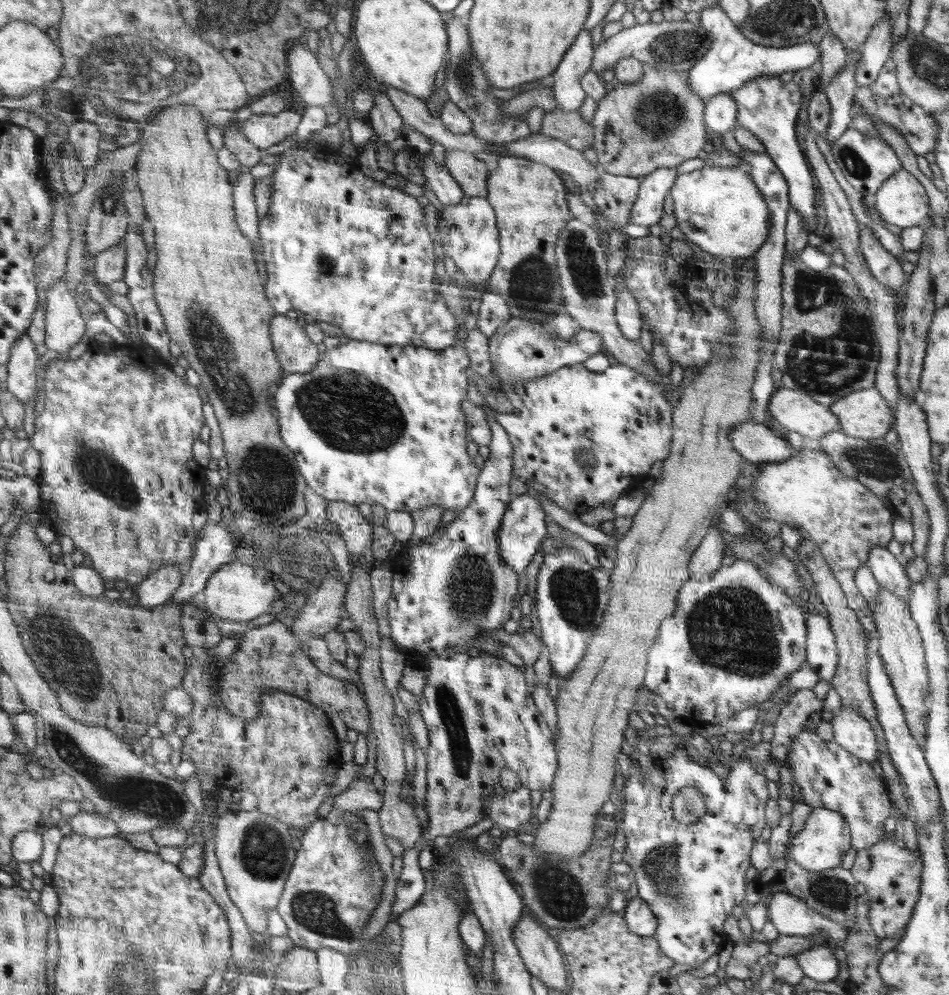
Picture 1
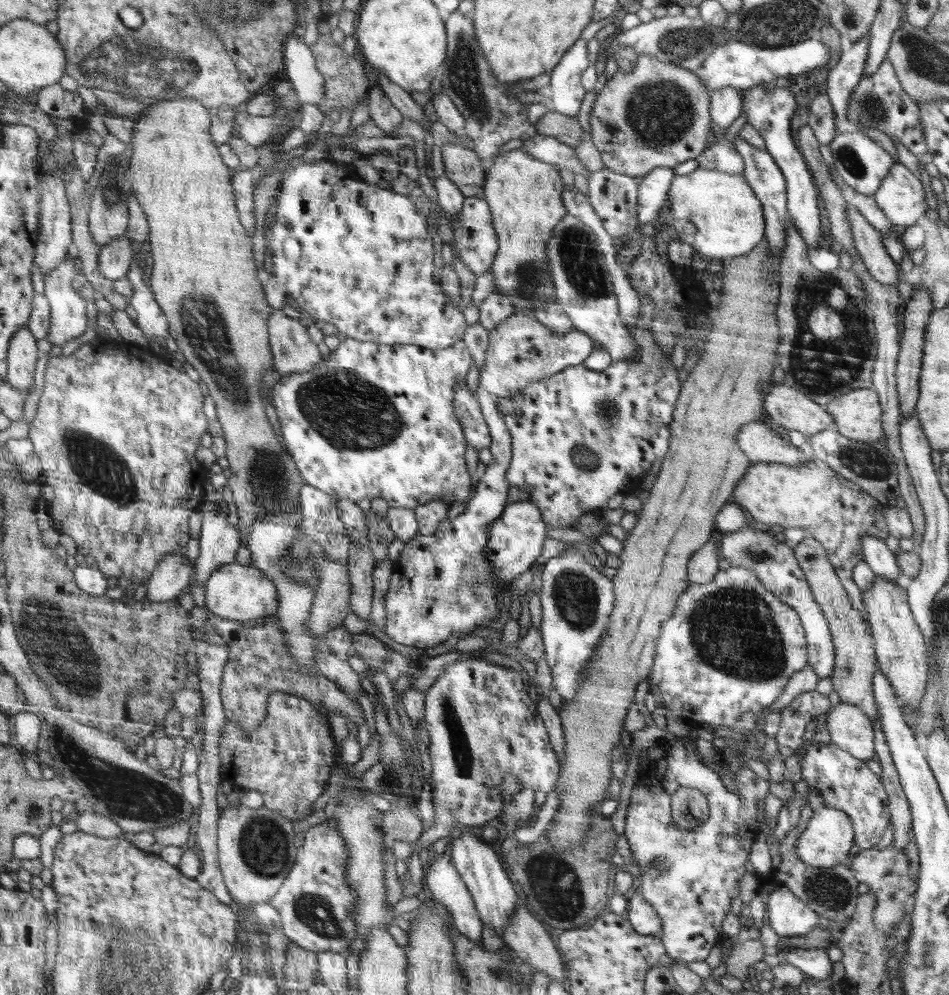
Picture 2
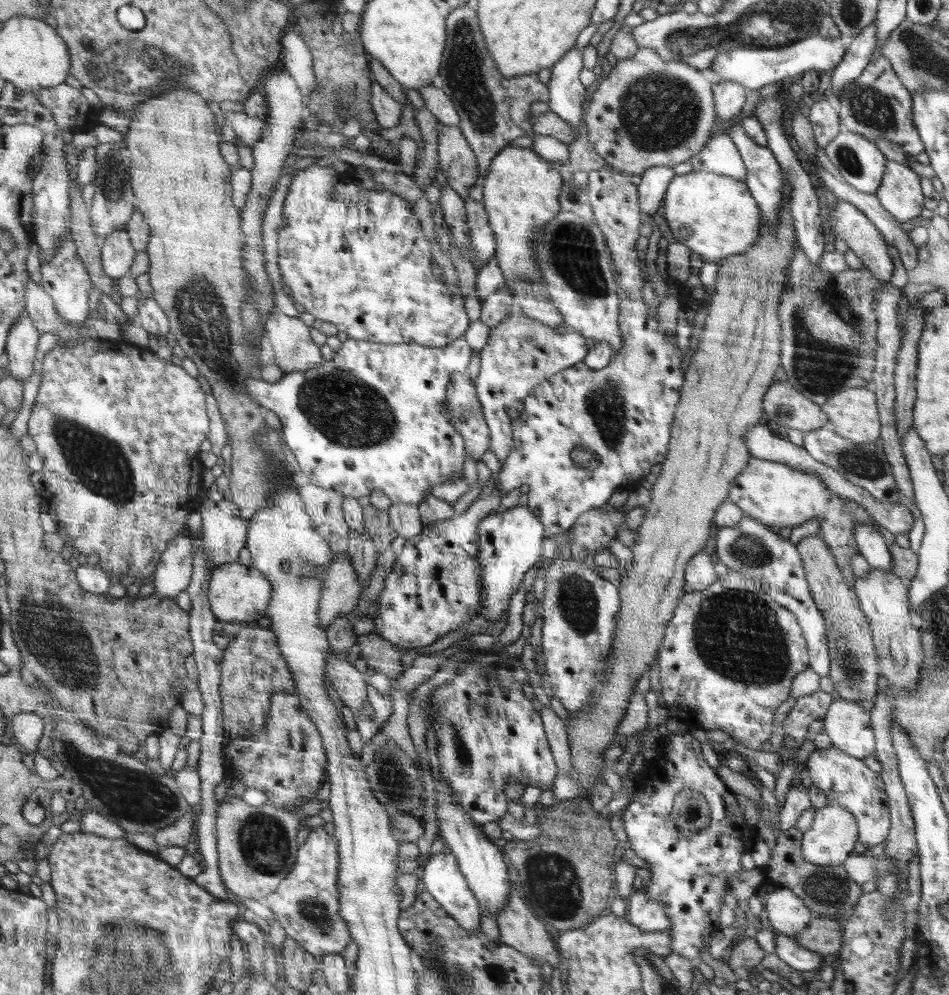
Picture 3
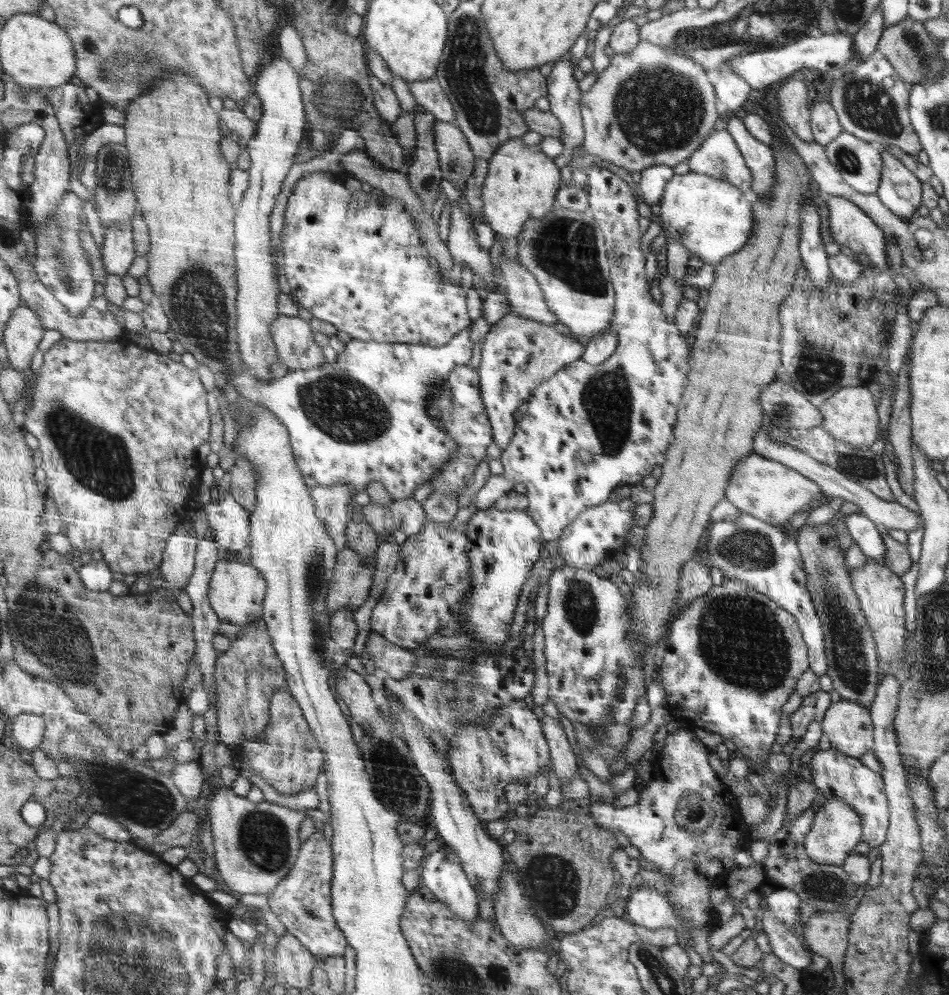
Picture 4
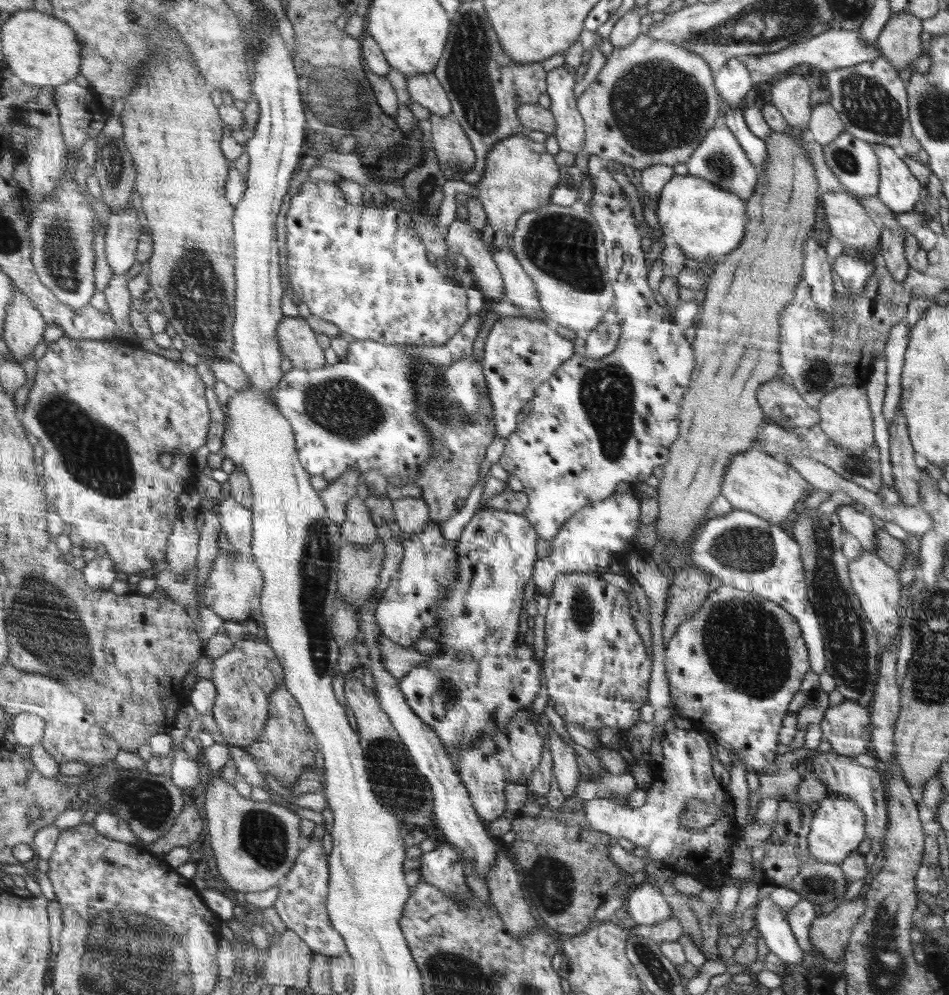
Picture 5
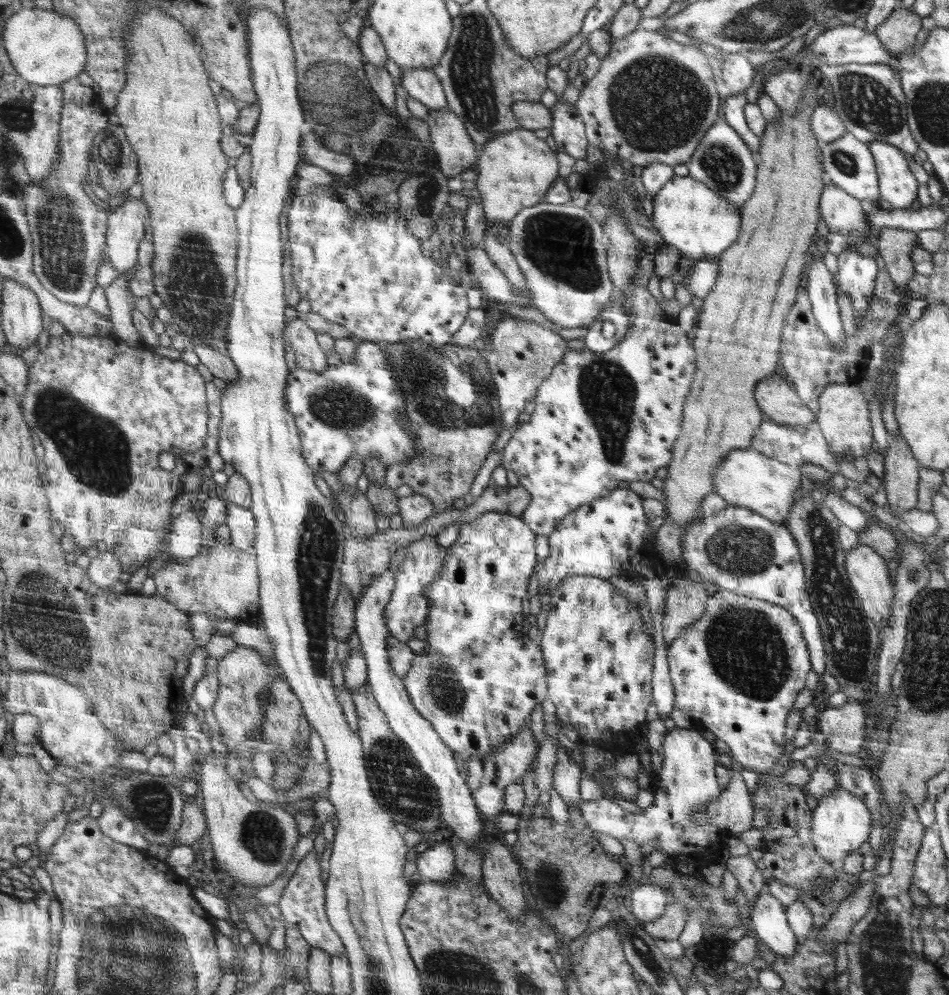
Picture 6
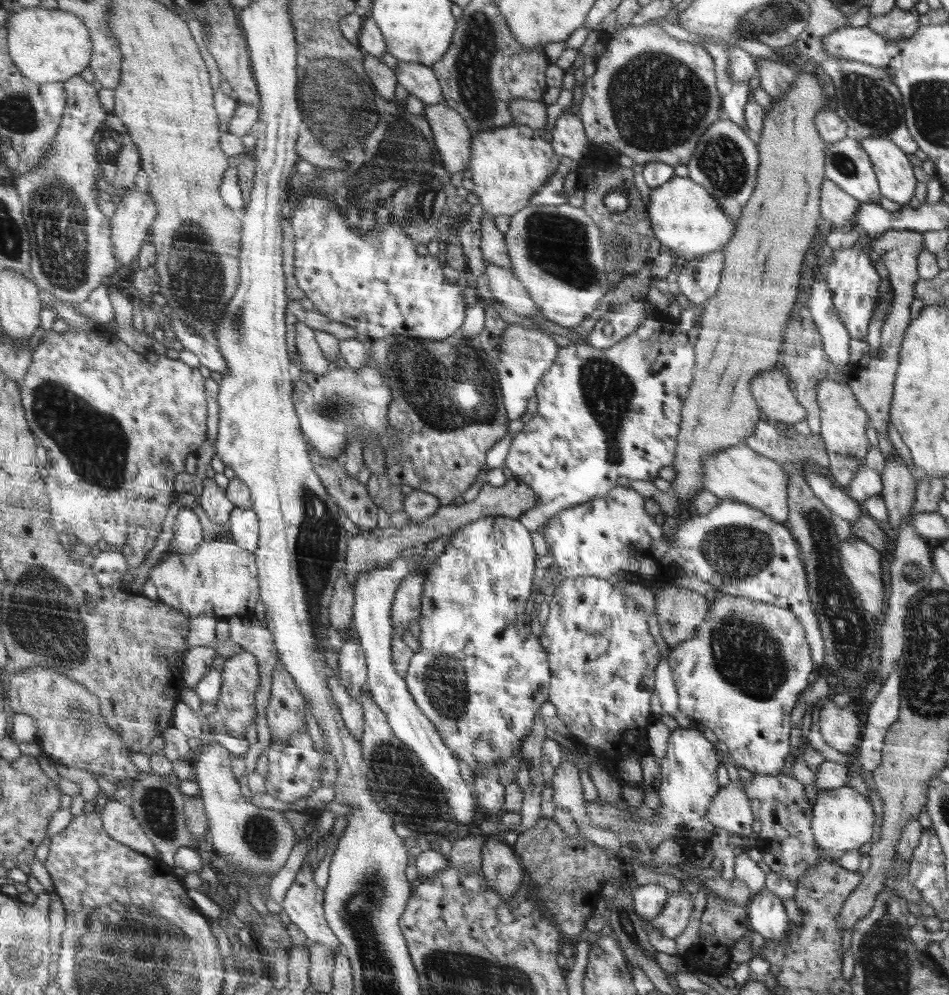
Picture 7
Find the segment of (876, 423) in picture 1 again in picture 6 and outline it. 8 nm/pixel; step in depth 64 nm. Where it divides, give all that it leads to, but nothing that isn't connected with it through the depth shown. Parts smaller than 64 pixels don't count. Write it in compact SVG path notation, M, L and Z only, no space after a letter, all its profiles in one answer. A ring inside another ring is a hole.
M834 383L828 385L820 396L820 409L816 415L816 425L826 439L828 446L841 458L846 456L866 456L872 448L872 426L870 426L870 410L864 393L858 384L847 385Z

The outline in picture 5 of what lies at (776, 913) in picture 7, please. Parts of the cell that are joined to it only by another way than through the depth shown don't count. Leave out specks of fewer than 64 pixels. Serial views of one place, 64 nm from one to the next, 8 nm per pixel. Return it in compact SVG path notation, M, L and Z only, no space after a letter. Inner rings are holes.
M771 898L757 902L754 907L755 927L766 946L785 963L799 963L805 955L799 947L786 917Z

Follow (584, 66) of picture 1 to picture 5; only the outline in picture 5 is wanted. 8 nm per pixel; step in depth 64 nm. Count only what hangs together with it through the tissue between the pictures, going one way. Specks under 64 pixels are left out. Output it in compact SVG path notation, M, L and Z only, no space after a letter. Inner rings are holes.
M562 65L550 70L548 76L548 95L550 96L552 104L549 110L554 116L556 122L556 132L552 136L556 138L556 141L560 146L560 151L566 151L572 153L573 155L577 155L582 152L582 149L584 149L586 130L583 119L581 118L577 108L577 99L574 97L574 85L576 83L574 78L575 75L567 72Z

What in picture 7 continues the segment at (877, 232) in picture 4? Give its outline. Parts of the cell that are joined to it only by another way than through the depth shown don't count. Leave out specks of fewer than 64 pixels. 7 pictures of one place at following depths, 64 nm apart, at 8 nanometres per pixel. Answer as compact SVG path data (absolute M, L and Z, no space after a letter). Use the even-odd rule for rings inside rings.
M826 179L822 185L821 212L822 218L832 224L833 229L846 226L856 227L856 212L861 209L861 202L848 194L835 182Z

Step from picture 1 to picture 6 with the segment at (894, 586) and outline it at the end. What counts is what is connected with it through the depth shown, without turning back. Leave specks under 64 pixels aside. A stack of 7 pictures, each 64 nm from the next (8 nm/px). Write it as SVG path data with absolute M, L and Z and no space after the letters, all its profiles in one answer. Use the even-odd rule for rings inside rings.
M826 490L823 504L837 515L840 524L844 524L845 527L856 531L858 534L865 531L866 525L872 521L868 514L863 512L859 506L850 504L837 492Z

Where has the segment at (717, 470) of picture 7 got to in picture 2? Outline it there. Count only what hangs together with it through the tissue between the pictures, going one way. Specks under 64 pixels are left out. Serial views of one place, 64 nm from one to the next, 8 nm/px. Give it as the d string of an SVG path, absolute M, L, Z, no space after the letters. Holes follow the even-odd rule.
M810 456L809 462L798 466L753 462L748 472L737 482L731 502L742 507L750 520L764 528L776 524L784 529L801 528L806 536L818 539L834 570L837 570L852 606L868 622L865 596L853 579L853 570L865 560L866 535L882 540L889 535L889 525L881 515L882 504L876 498L840 476L819 458Z

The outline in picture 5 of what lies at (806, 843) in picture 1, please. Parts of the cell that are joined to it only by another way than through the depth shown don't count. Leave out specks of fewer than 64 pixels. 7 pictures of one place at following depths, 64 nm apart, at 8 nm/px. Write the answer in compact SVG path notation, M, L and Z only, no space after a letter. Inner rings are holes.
M844 795L826 796L814 811L808 834L810 854L819 861L840 864L866 838L866 814L854 799Z

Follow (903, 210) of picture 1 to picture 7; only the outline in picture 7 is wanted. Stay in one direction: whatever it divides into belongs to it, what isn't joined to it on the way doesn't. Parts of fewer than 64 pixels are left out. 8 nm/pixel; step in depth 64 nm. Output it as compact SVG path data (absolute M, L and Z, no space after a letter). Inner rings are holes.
M859 138L862 148L865 148L876 171L882 196L894 202L908 204L914 196L916 178L912 172L912 164L906 158L906 152L896 146L888 138Z

